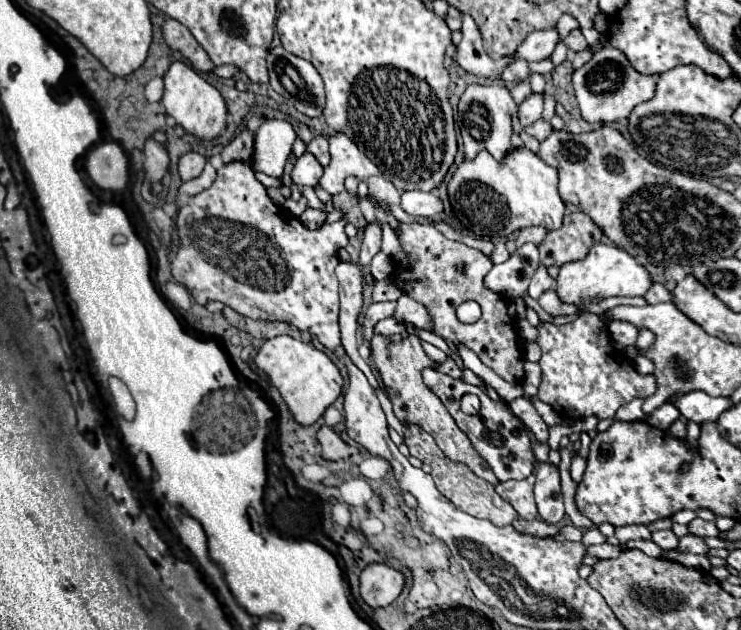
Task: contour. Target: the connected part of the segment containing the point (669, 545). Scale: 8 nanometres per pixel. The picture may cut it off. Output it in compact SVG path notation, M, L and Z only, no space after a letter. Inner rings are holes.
M659 530L659 532L653 532L653 542L661 548L661 550L673 550L679 542L679 538L671 532L671 530Z

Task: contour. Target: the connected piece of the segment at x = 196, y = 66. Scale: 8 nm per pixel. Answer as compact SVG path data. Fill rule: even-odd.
M165 18L165 22L163 22L163 40L171 50L179 50L191 62L193 70L207 72L207 70L215 68L211 64L209 56L205 54L205 50L197 44L197 40L191 36L191 32L181 22L177 22L173 18Z

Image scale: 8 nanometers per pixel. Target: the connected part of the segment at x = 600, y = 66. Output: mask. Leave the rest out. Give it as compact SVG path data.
M611 44L601 48L589 62L585 62L583 68L573 72L573 90L575 98L581 110L583 120L587 122L615 122L621 118L627 118L629 112L641 104L653 98L657 86L657 76L645 76L639 74L625 54Z

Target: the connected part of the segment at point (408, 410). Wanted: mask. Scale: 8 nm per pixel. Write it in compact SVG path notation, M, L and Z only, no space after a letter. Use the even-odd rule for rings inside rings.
M375 334L373 340L371 340L371 354L373 354L377 370L379 370L381 378L383 378L385 392L387 392L389 400L393 402L395 416L403 424L417 424L417 426L421 426L425 432L429 432L435 438L437 446L445 452L447 458L467 464L477 476L485 478L491 484L497 484L499 480L495 478L495 474L489 468L489 464L475 452L475 448L471 446L467 434L457 428L455 420L451 418L451 414L447 412L443 402L423 384L421 370L427 368L427 366L433 366L433 360L423 352L421 340L417 336L407 336L407 338L399 340L399 342L391 342L389 336Z

